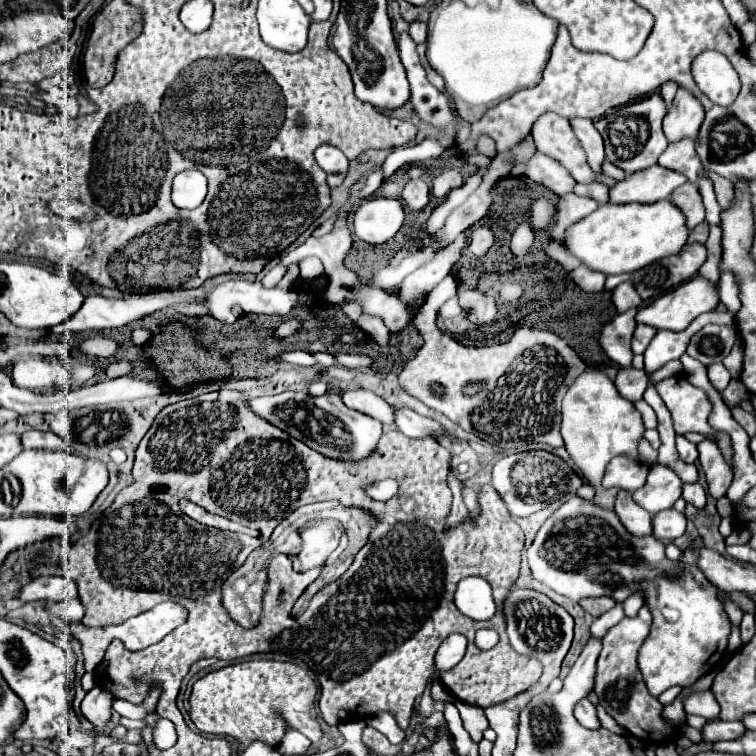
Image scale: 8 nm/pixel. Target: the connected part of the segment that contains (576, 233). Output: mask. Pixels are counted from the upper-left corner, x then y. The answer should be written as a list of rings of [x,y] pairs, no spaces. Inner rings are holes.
[[[663,199],[663,201],[657,201],[657,203],[649,203],[649,205],[643,205],[643,203],[625,203],[625,205],[609,203],[609,205],[597,207],[591,215],[587,215],[577,225],[571,225],[567,229],[565,247],[567,247],[569,253],[579,257],[587,267],[591,267],[595,271],[601,271],[601,273],[603,271],[633,273],[637,269],[643,269],[645,265],[651,265],[651,261],[659,261],[663,257],[679,253],[679,249],[683,249],[683,245],[687,243],[689,233],[691,231],[685,225],[685,215],[669,199]]]

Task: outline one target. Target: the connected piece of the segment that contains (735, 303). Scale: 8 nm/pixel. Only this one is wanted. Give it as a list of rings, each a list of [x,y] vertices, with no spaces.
[[[723,273],[719,279],[719,289],[721,289],[721,303],[725,303],[727,311],[737,313],[741,307],[741,301],[739,301],[739,287],[735,277],[731,273]]]

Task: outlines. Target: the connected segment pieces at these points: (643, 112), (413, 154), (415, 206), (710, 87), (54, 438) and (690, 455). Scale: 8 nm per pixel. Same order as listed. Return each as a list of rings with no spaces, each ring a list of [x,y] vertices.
[[[653,93],[651,97],[613,109],[611,113],[595,121],[595,129],[601,133],[605,141],[607,159],[625,173],[635,173],[655,165],[659,155],[667,149],[667,137],[661,129],[661,121],[665,115],[667,115],[667,105],[663,97],[659,93]]]
[[[425,137],[421,143],[415,143],[415,145],[397,147],[391,151],[389,159],[385,161],[385,173],[393,175],[403,165],[423,163],[431,157],[439,157],[443,151],[445,151],[445,147],[439,145],[439,139],[435,139],[435,137]]]
[[[411,179],[403,189],[403,201],[409,209],[421,211],[429,203],[429,185],[421,179]]]
[[[705,51],[693,61],[693,77],[699,89],[721,107],[731,105],[741,89],[733,65],[717,51]]]
[[[27,431],[21,435],[23,449],[65,449],[65,441],[51,431]]]
[[[677,435],[677,451],[679,451],[679,457],[685,461],[685,463],[695,463],[697,461],[697,445],[687,441],[683,435]]]

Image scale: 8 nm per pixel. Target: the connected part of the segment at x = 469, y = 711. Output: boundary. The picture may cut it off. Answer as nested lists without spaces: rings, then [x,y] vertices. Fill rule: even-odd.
[[[455,701],[454,705],[460,712],[461,719],[465,729],[469,731],[473,741],[481,741],[483,739],[483,731],[489,727],[489,721],[485,717],[485,711],[475,705],[470,705],[462,701]]]

